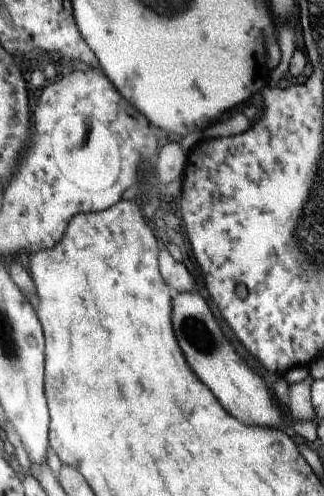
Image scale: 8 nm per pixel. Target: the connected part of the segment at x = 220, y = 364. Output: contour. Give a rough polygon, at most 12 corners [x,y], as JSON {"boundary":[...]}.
{"boundary":[[197,292],[172,295],[191,371],[247,425],[277,428],[271,388]]}

